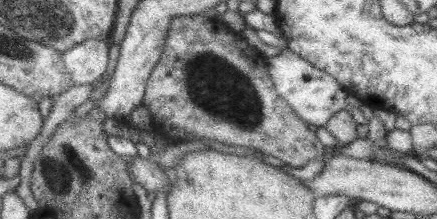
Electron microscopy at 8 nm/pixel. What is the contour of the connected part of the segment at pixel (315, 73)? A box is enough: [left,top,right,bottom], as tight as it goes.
[266,48,348,127]

